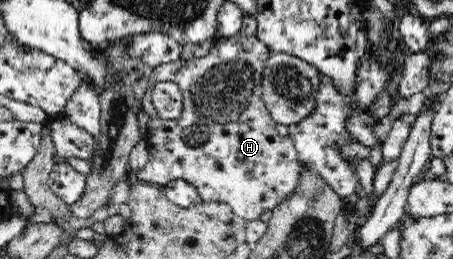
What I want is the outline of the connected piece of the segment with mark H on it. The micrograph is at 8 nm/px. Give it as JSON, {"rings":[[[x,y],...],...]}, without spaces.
{"rings":[[[236,34],[233,37],[218,37],[210,52],[206,56],[193,57],[190,60],[175,60],[174,62],[168,62],[163,65],[158,65],[153,68],[151,72],[151,85],[157,82],[172,81],[178,84],[182,91],[183,110],[179,118],[175,120],[162,120],[157,117],[152,119],[152,132],[148,132],[148,138],[146,138],[149,159],[148,163],[142,170],[137,172],[131,172],[130,178],[135,181],[156,184],[157,186],[164,186],[169,184],[172,180],[183,179],[184,181],[192,184],[201,196],[204,202],[220,201],[230,205],[230,208],[240,218],[245,218],[247,221],[256,220],[260,216],[262,210],[272,210],[275,206],[278,206],[288,195],[291,195],[296,186],[300,184],[300,174],[302,174],[302,165],[299,161],[298,152],[295,150],[295,145],[289,136],[280,136],[276,131],[277,123],[271,118],[267,107],[263,103],[261,78],[265,62],[270,54],[270,49],[260,42],[260,39],[256,36],[242,36]]]}

